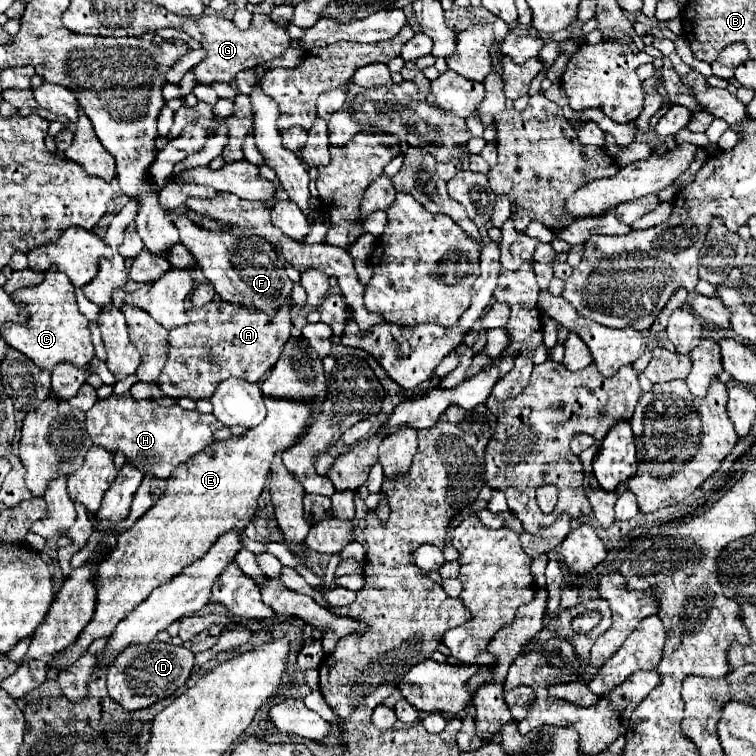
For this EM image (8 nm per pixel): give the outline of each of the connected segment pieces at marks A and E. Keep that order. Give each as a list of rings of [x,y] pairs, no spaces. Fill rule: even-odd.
[[[209,302],[191,308],[191,322],[173,328],[167,336],[167,364],[159,376],[159,388],[171,398],[211,398],[219,382],[237,376],[249,382],[263,380],[275,366],[289,340],[291,308],[281,306],[271,322],[267,316],[251,306],[235,306],[229,302]]]
[[[265,398],[267,418],[243,436],[217,440],[203,452],[197,452],[187,462],[179,464],[171,478],[159,490],[153,506],[117,538],[117,546],[99,564],[97,570],[97,608],[79,638],[55,654],[51,668],[61,672],[87,652],[93,640],[109,638],[115,626],[141,604],[159,584],[171,580],[187,564],[211,548],[211,544],[229,528],[245,526],[255,516],[259,496],[265,488],[271,460],[279,450],[293,446],[307,426],[311,406],[307,402]]]

